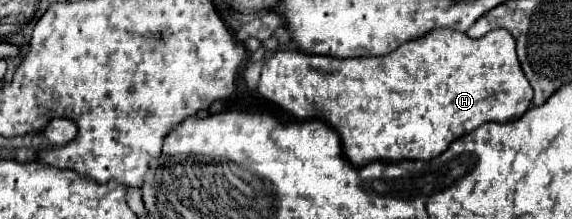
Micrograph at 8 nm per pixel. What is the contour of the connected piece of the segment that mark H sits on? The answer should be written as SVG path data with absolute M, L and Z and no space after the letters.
M438 27L422 39L404 43L382 57L336 59L330 55L310 55L298 49L276 51L262 67L258 93L298 119L324 117L330 111L330 125L342 135L344 155L356 167L368 161L428 161L482 123L518 119L532 105L530 81L522 73L514 37L506 29L494 29L480 39L470 39L466 33Z

